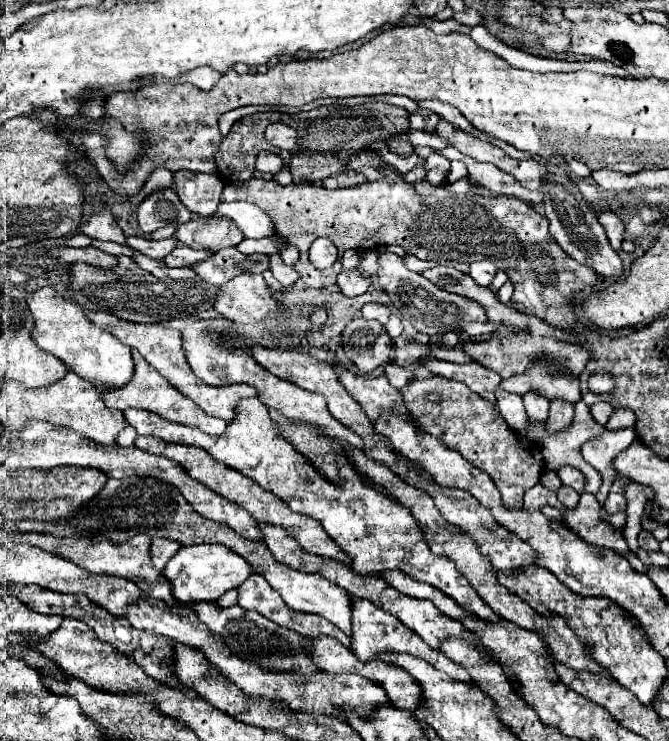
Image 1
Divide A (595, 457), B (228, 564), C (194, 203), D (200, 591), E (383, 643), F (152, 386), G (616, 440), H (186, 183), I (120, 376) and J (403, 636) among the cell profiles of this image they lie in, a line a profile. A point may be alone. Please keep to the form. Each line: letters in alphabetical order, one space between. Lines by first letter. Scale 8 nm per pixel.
A G
B D
C H
E J
F
I

